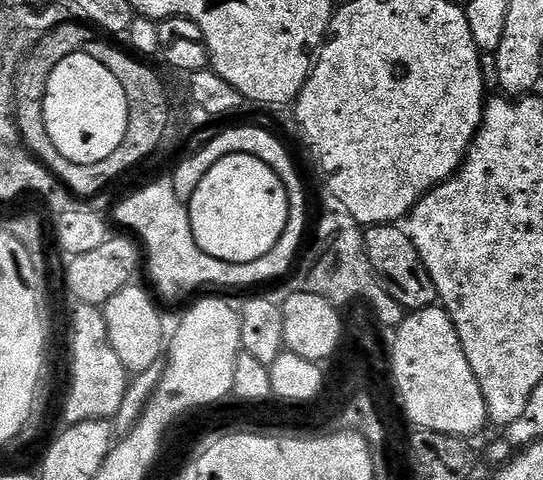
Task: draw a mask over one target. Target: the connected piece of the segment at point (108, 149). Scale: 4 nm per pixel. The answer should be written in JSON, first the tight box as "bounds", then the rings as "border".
{"bounds":[44,53,128,167],"border":[[[83,53],[66,57],[58,69],[54,69],[48,76],[48,84],[44,91],[44,119],[46,130],[54,141],[54,149],[66,157],[66,161],[74,161],[77,167],[95,167],[97,163],[104,163],[122,145],[128,128],[128,102],[126,93],[106,66]]]}

